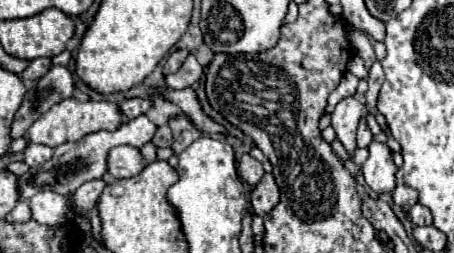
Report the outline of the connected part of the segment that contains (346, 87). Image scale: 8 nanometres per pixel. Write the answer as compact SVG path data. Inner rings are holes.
M348 71L348 73L342 77L340 85L330 93L330 97L328 97L328 105L326 105L326 111L324 111L324 113L326 113L326 115L330 115L330 113L334 111L334 107L338 105L338 101L340 101L340 99L354 95L354 93L356 93L358 83L360 83L360 79L358 79L358 77L354 77L354 75Z

